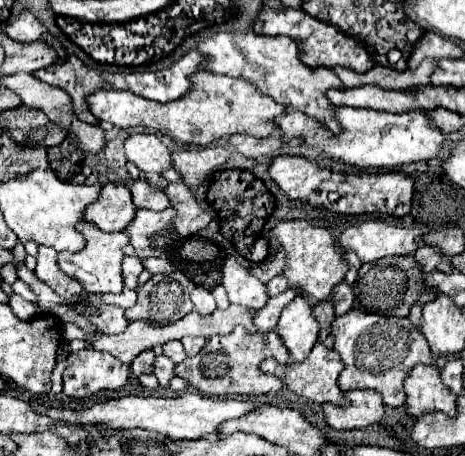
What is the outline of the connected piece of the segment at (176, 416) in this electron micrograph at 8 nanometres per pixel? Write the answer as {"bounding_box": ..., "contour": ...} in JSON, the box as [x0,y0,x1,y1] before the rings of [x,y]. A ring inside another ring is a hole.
{"bounding_box":[46,390,258,440],"contour":[[[188,390],[178,398],[152,398],[152,396],[124,396],[110,398],[106,402],[96,402],[92,406],[84,406],[80,410],[72,408],[56,408],[46,406],[46,414],[58,422],[70,422],[78,426],[108,426],[108,428],[144,428],[154,430],[164,436],[174,436],[174,440],[194,440],[202,434],[212,434],[218,430],[218,424],[230,418],[244,416],[258,408],[258,402],[248,400],[212,400],[200,396],[196,390]]]}

